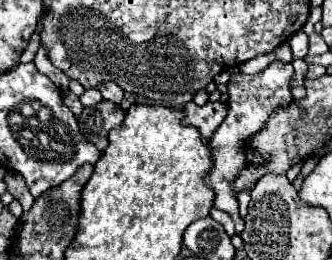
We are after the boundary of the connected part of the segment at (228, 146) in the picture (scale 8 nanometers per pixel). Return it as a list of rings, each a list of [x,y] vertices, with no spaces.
[[[273,61],[261,73],[235,75],[233,81],[229,83],[229,113],[227,113],[225,121],[221,123],[221,127],[211,137],[211,141],[207,143],[211,149],[211,155],[213,155],[213,171],[207,175],[205,181],[215,191],[215,207],[229,213],[233,217],[233,221],[241,221],[239,203],[233,193],[231,181],[245,167],[245,153],[247,153],[245,141],[249,141],[263,127],[263,123],[265,123],[265,119],[269,119],[271,111],[275,111],[277,107],[285,107],[293,99],[291,91],[289,91],[291,75],[293,75],[291,63]]]

